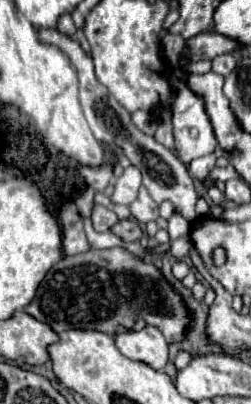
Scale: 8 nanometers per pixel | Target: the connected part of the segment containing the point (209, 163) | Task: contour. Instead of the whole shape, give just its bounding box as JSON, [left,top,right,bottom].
[188,147,230,181]

